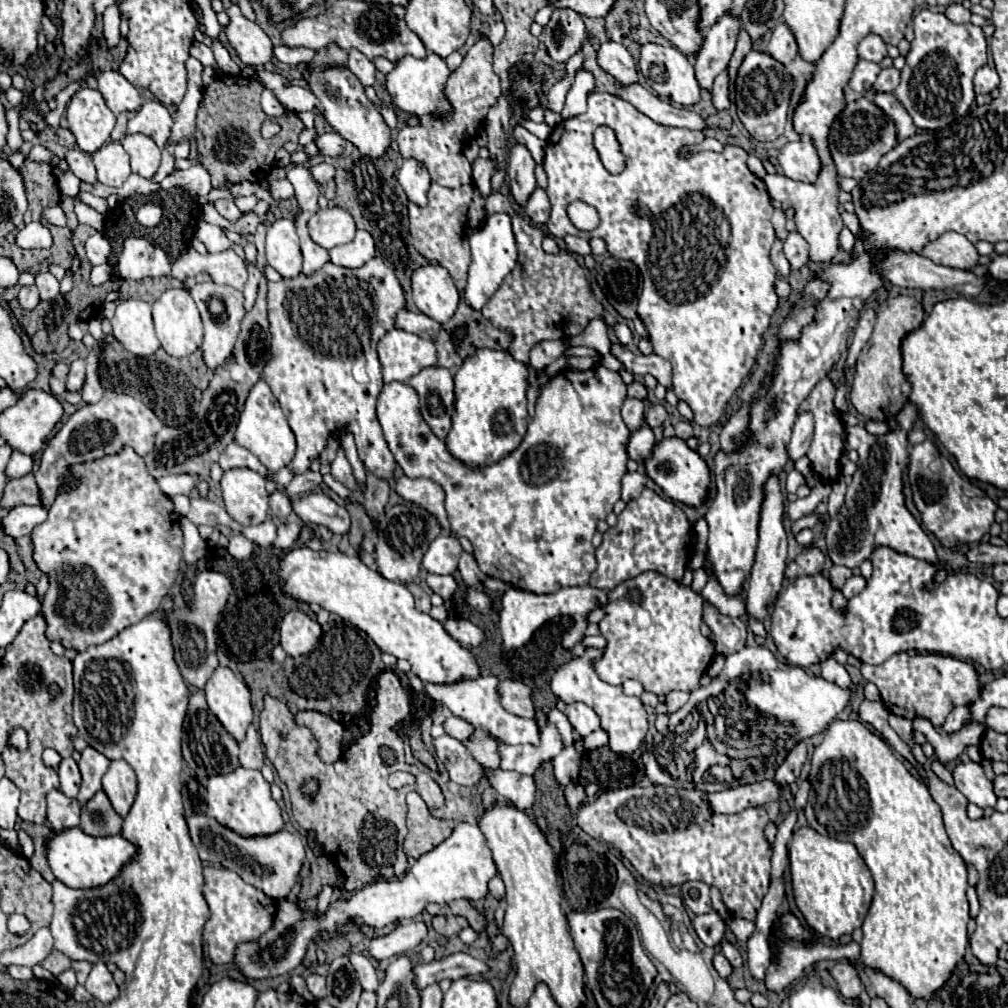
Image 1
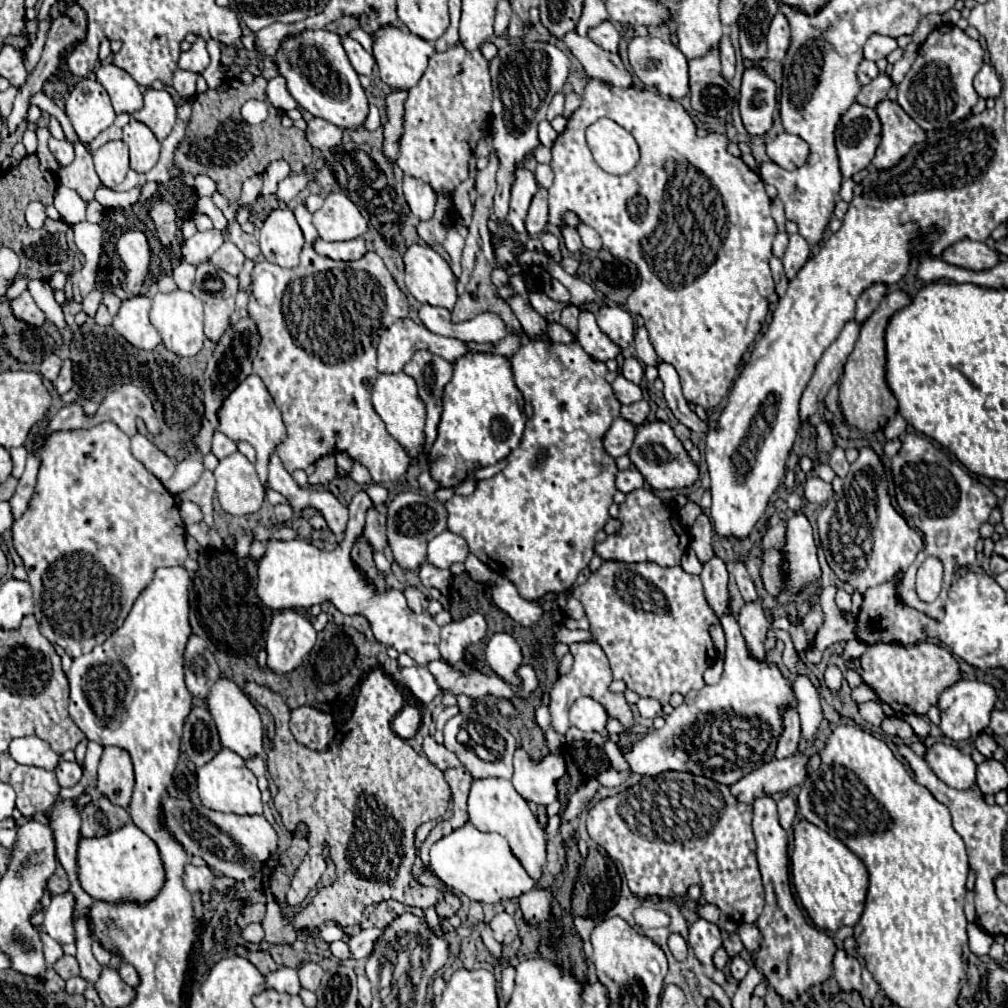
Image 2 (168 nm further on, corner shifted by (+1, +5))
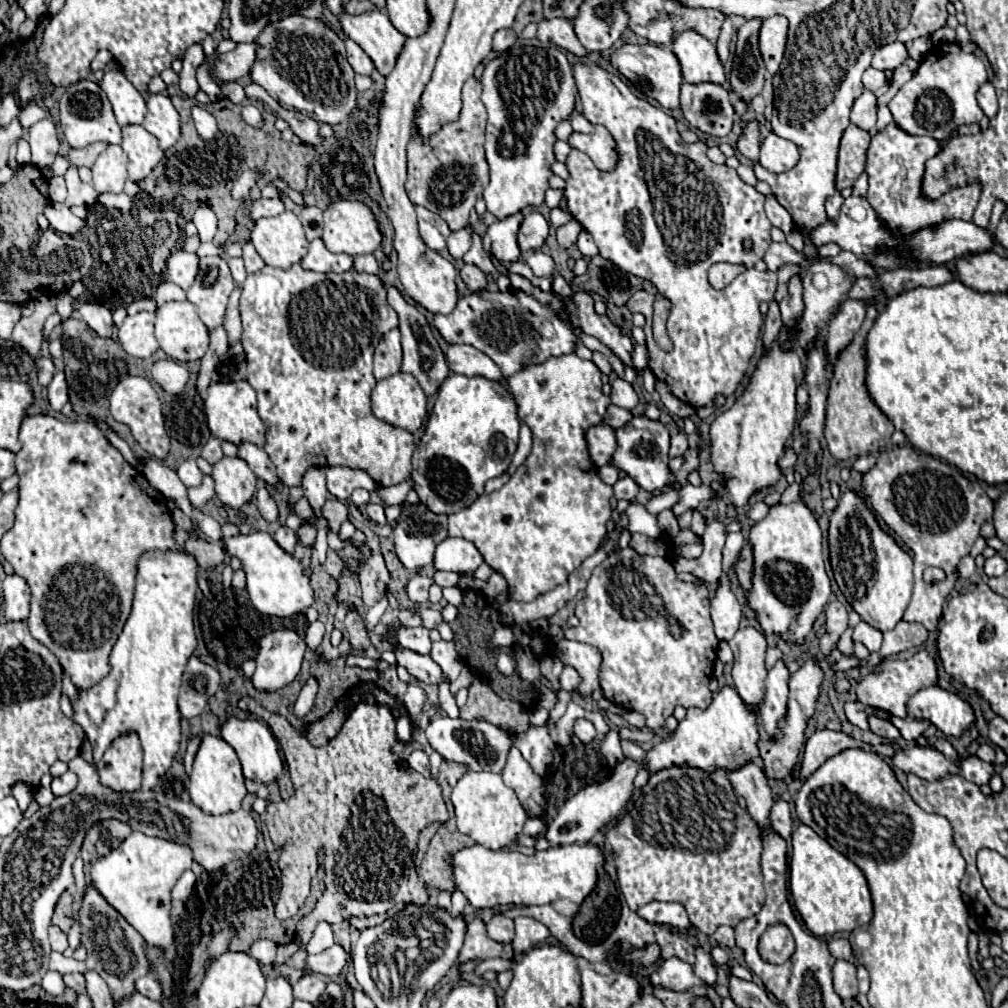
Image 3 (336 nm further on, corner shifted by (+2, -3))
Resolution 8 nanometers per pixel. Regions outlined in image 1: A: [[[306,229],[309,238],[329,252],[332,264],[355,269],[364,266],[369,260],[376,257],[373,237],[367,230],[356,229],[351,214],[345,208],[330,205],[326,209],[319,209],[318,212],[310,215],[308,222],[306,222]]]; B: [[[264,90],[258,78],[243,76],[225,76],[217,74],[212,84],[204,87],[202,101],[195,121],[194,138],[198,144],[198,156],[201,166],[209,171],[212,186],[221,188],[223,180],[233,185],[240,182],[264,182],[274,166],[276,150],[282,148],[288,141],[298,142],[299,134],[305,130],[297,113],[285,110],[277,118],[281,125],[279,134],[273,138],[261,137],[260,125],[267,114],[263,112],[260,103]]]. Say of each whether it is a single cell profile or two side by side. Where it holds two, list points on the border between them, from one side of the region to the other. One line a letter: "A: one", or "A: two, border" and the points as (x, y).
A: two, border (356, 229), (349, 241), (341, 245), (335, 245), (327, 250)
B: one

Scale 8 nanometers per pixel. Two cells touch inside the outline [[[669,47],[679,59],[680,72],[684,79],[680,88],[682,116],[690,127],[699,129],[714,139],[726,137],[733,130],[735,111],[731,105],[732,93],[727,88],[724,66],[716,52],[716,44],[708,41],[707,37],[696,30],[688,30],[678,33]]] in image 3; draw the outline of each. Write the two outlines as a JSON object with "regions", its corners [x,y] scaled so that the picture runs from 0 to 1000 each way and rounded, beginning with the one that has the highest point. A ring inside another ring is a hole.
{"regions":[[[[683,30],[673,33],[664,46],[674,59],[675,71],[682,83],[709,83],[720,82],[720,73],[716,61],[710,52],[710,44],[701,40],[701,37]]],[[[679,81],[675,87],[677,115],[685,126],[711,139],[718,137],[727,129],[729,118],[725,96],[725,90],[718,83]]]]}

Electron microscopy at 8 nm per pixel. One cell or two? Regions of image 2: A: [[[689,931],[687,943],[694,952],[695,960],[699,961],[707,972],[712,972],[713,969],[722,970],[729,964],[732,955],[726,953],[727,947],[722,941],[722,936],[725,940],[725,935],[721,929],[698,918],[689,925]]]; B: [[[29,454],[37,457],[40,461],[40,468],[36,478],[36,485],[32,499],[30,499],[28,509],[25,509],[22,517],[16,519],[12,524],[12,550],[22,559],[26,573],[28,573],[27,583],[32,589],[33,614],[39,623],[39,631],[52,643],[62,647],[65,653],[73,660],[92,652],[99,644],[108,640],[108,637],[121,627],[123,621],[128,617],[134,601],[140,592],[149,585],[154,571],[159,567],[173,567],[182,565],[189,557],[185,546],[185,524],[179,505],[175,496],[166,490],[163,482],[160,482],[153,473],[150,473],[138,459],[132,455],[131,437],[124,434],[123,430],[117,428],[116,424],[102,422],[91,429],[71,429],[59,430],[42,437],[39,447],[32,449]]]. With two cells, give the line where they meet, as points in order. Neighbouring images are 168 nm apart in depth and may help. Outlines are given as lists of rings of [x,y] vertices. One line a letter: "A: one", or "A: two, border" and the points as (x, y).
A: two, border (724, 945), (712, 956), (714, 968)
B: one

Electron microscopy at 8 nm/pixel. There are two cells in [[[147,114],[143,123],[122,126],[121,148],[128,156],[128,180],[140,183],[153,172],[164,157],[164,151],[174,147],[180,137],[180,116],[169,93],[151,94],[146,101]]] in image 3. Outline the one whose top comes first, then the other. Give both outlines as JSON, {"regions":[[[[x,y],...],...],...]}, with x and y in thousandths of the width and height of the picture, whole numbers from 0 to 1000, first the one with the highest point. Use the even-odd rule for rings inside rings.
{"regions":[[[[168,92],[150,93],[145,100],[145,106],[146,113],[139,123],[153,134],[160,149],[173,146],[179,136],[179,115]]],[[[140,123],[121,125],[120,147],[127,155],[127,179],[139,182],[163,156],[153,134]]]]}

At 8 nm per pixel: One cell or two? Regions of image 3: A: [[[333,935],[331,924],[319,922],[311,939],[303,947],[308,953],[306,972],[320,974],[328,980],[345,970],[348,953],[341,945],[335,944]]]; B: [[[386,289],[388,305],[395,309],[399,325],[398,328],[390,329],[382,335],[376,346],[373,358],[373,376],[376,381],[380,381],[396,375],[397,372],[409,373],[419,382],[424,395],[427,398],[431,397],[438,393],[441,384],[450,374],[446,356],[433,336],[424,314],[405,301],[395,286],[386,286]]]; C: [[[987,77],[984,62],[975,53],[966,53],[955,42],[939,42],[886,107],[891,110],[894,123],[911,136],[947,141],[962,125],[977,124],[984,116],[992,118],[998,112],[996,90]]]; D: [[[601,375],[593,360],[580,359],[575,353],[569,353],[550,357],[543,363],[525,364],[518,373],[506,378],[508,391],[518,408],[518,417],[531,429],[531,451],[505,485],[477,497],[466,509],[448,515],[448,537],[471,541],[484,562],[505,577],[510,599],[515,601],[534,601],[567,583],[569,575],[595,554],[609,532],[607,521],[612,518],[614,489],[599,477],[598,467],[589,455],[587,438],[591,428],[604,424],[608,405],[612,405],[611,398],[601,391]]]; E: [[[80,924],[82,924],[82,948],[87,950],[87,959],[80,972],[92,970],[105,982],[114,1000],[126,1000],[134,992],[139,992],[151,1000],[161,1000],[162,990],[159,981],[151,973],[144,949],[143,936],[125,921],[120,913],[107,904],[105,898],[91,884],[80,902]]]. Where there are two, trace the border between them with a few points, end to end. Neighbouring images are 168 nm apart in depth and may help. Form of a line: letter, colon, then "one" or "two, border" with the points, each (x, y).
A: two, border (335, 945), (333, 944), (321, 952), (308, 954)
B: two, border (398, 328), (402, 351), (400, 371)
C: two, border (987, 81), (975, 94), (976, 101), (984, 115)
D: one
E: two, border (150, 972), (140, 976), (134, 982), (133, 985), (136, 991)

